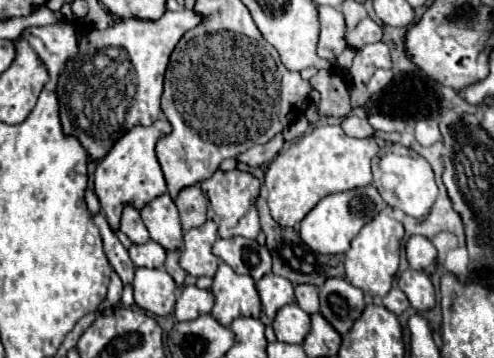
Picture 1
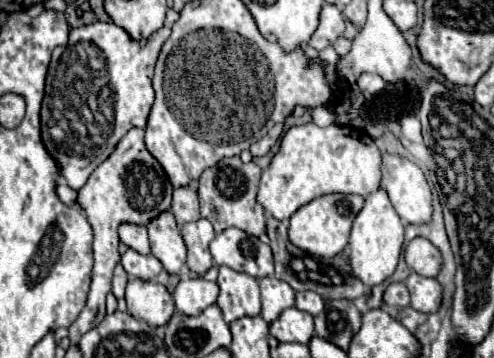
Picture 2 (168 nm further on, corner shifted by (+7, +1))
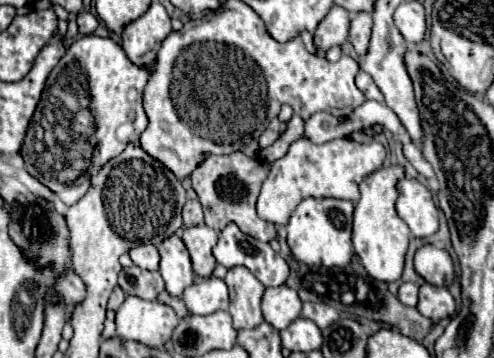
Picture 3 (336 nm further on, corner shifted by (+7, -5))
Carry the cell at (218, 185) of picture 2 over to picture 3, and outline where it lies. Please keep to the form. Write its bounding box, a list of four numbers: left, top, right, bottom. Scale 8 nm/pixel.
[190,152,276,242]

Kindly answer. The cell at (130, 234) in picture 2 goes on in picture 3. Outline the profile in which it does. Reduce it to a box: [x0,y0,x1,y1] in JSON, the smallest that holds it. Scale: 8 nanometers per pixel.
[130,244,160,270]

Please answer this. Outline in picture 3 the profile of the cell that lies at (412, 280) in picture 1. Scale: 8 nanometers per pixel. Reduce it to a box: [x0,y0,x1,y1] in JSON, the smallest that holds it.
[416,284,456,322]

